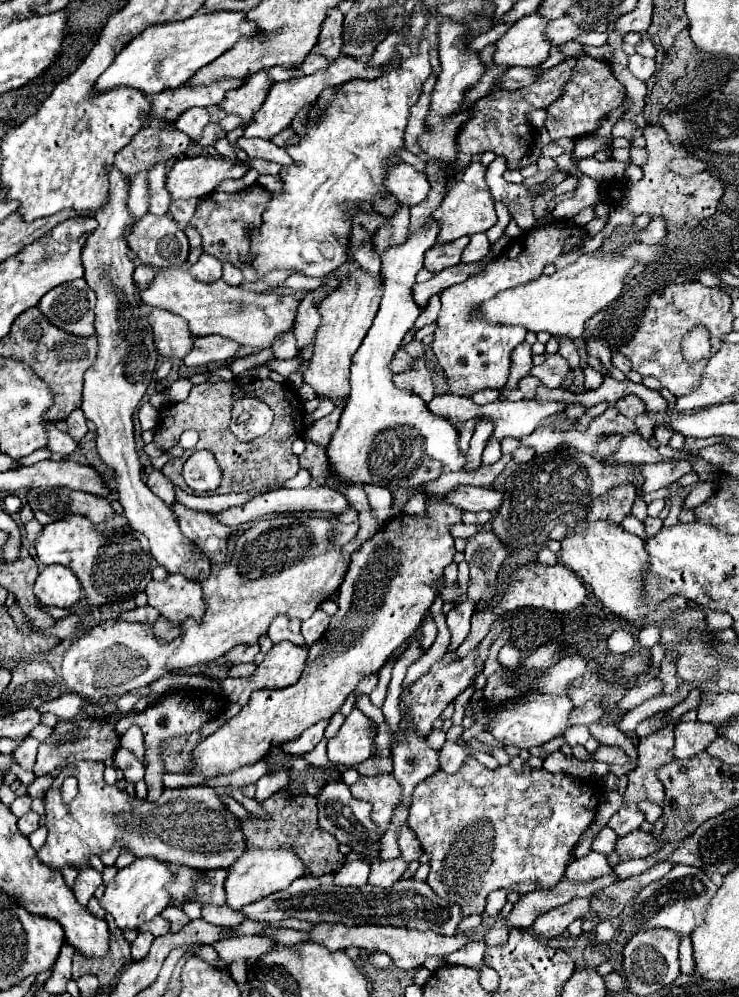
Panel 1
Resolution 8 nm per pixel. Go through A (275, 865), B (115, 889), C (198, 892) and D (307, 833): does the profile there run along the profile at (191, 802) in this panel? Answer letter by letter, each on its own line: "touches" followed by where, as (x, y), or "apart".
A: touches (238, 858)
B: touches (155, 858)
C: touches (197, 868)
D: touches (243, 834)

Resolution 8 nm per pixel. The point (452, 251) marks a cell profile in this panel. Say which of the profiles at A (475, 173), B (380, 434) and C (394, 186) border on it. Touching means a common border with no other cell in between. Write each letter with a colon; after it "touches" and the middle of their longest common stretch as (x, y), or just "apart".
A: touches (452, 240)
B: touches (424, 255)
C: apart

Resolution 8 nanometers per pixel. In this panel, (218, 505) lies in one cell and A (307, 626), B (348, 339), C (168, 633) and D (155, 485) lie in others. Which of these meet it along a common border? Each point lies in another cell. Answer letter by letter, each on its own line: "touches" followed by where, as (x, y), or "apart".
A: apart
B: apart
C: apart
D: touches (174, 493)

